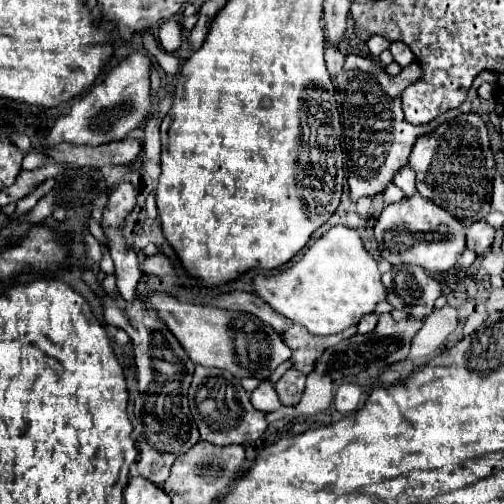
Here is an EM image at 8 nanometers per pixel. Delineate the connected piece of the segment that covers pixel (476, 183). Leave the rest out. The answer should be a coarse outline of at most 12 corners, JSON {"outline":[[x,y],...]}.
{"outline":[[477,113],[419,137],[417,191],[465,227],[487,217],[495,159]]}

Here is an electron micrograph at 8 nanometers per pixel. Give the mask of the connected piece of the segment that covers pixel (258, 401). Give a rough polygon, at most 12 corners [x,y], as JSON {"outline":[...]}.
{"outline":[[269,381],[253,393],[251,403],[263,413],[281,409],[279,397]]}

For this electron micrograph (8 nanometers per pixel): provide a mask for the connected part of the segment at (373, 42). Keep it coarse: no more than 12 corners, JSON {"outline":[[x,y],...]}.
{"outline":[[371,35],[367,47],[373,57],[389,49],[389,43],[381,35]]}

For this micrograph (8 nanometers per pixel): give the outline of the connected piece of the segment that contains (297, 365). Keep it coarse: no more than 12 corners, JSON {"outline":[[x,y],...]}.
{"outline":[[291,323],[281,335],[291,347],[293,369],[311,373],[315,359],[339,341],[357,333],[347,331],[317,337]]}

